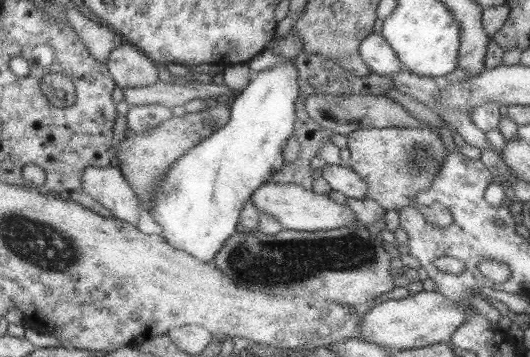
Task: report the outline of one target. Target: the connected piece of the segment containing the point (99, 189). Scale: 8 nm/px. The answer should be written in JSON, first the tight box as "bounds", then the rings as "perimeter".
{"bounds":[80,166,140,226],"perimeter":[[[118,166],[83,168],[80,188],[107,208],[112,217],[137,226],[140,201]]]}

